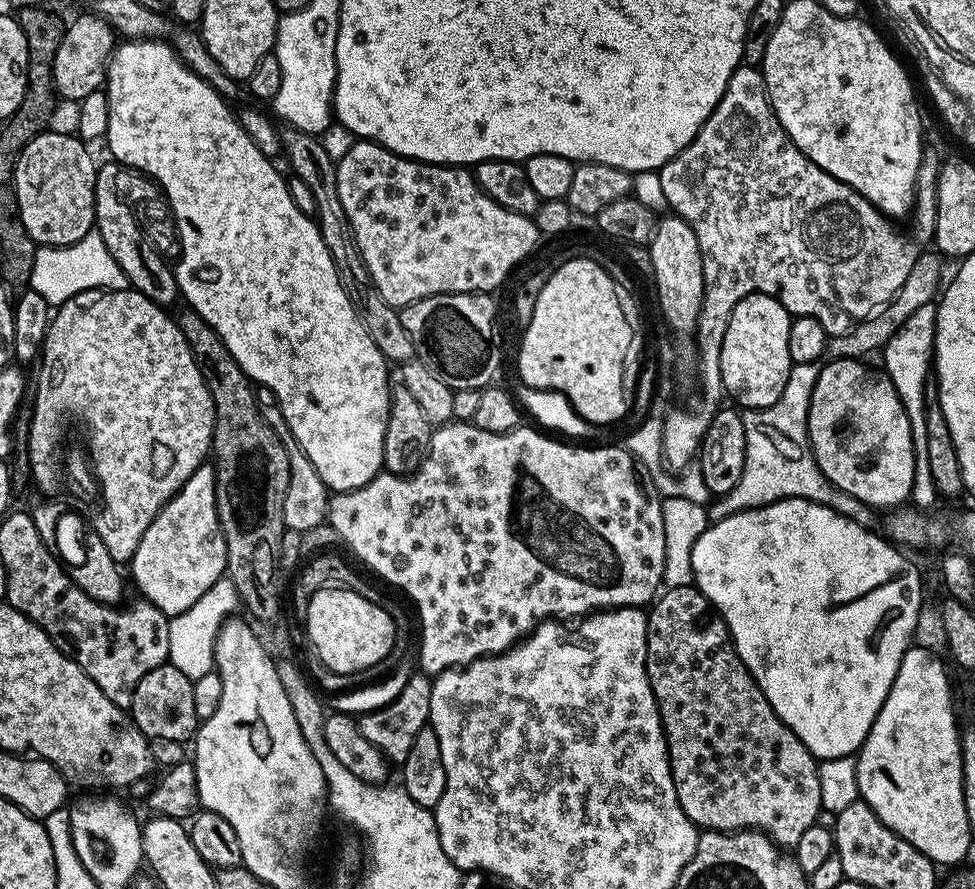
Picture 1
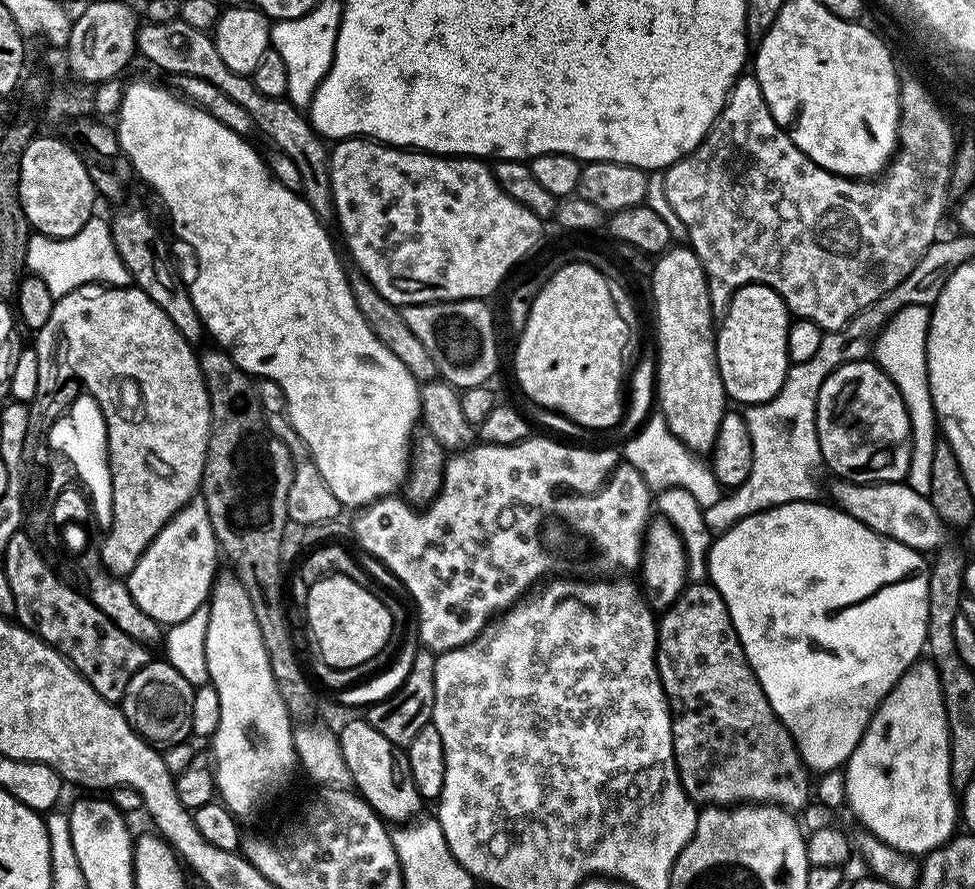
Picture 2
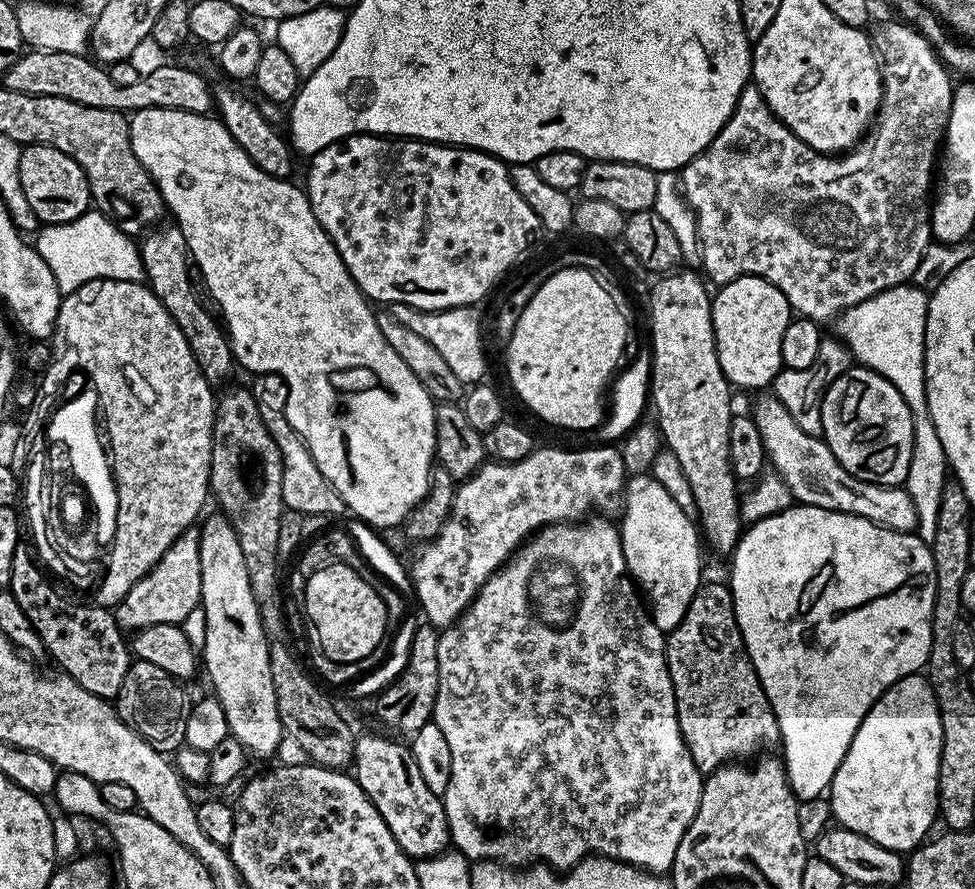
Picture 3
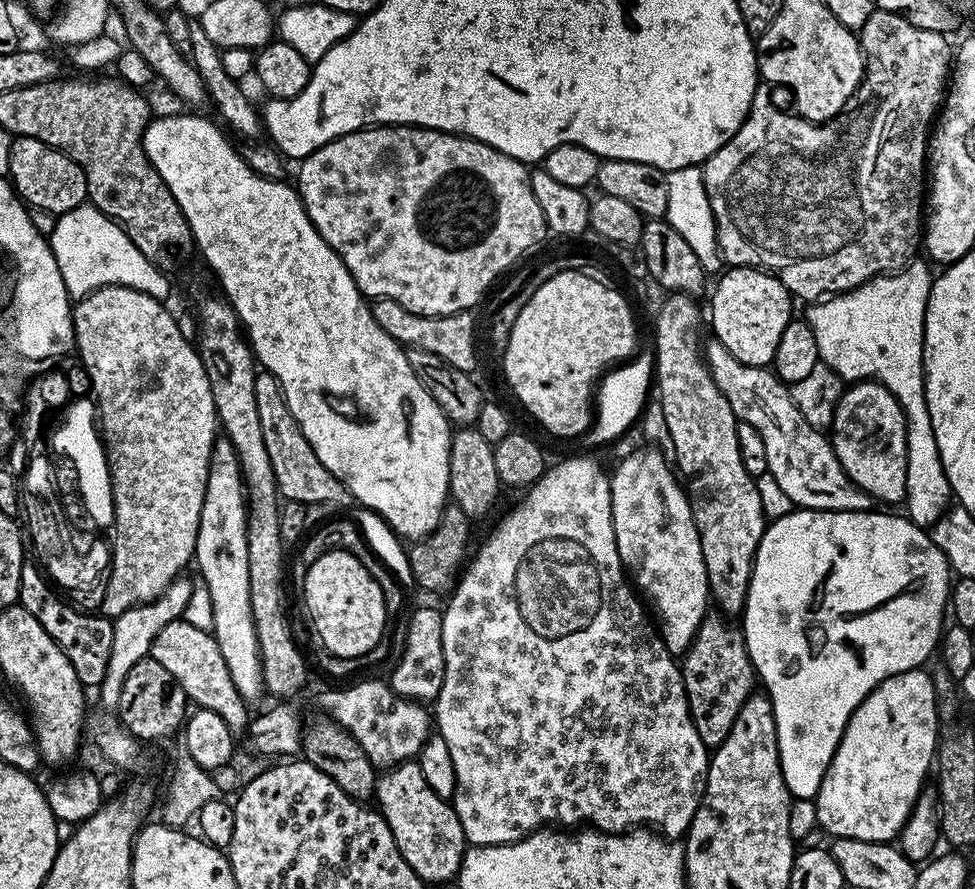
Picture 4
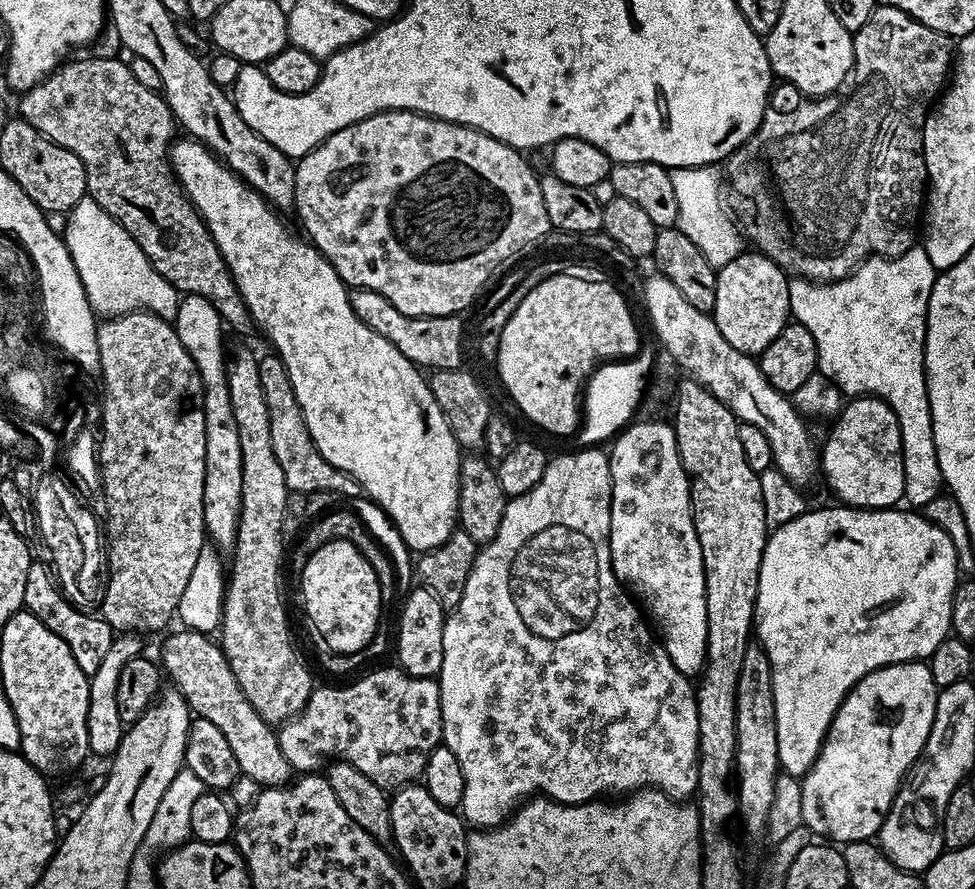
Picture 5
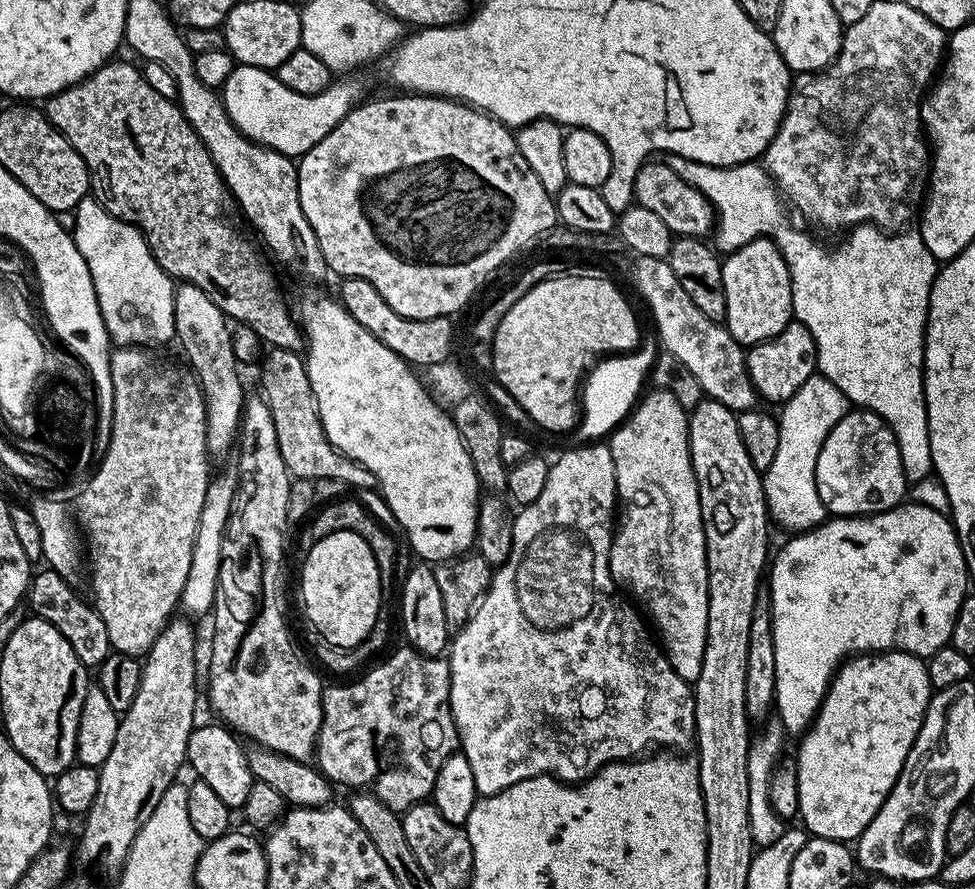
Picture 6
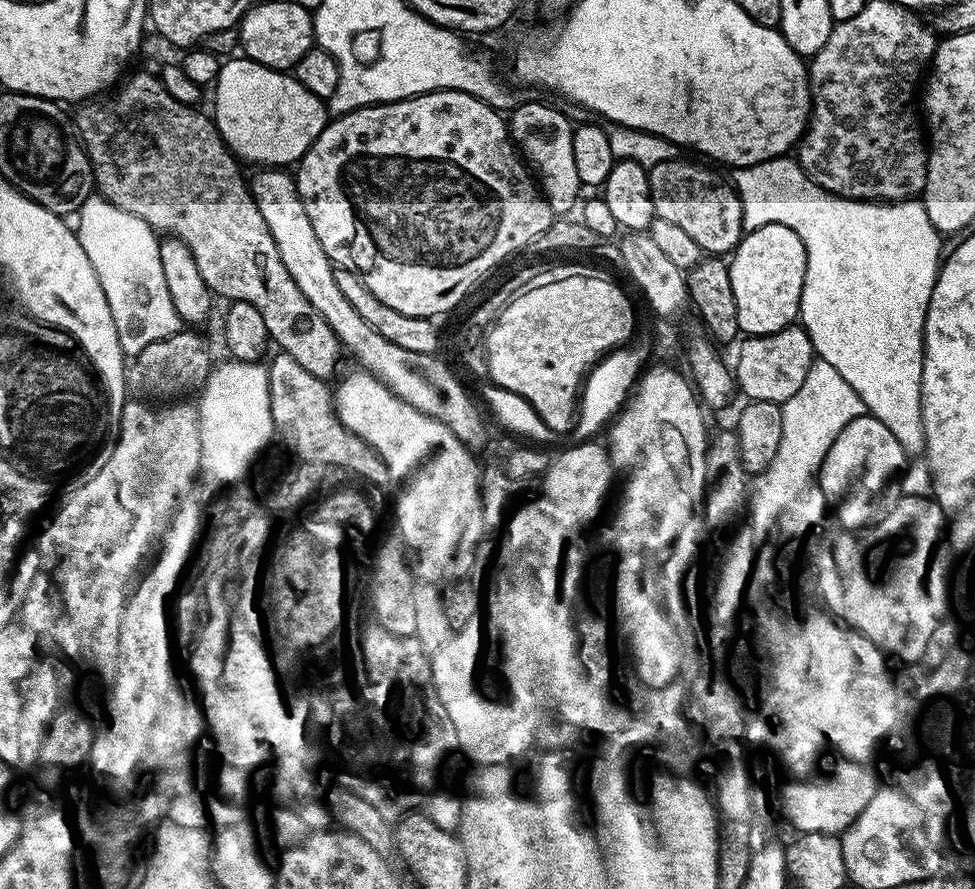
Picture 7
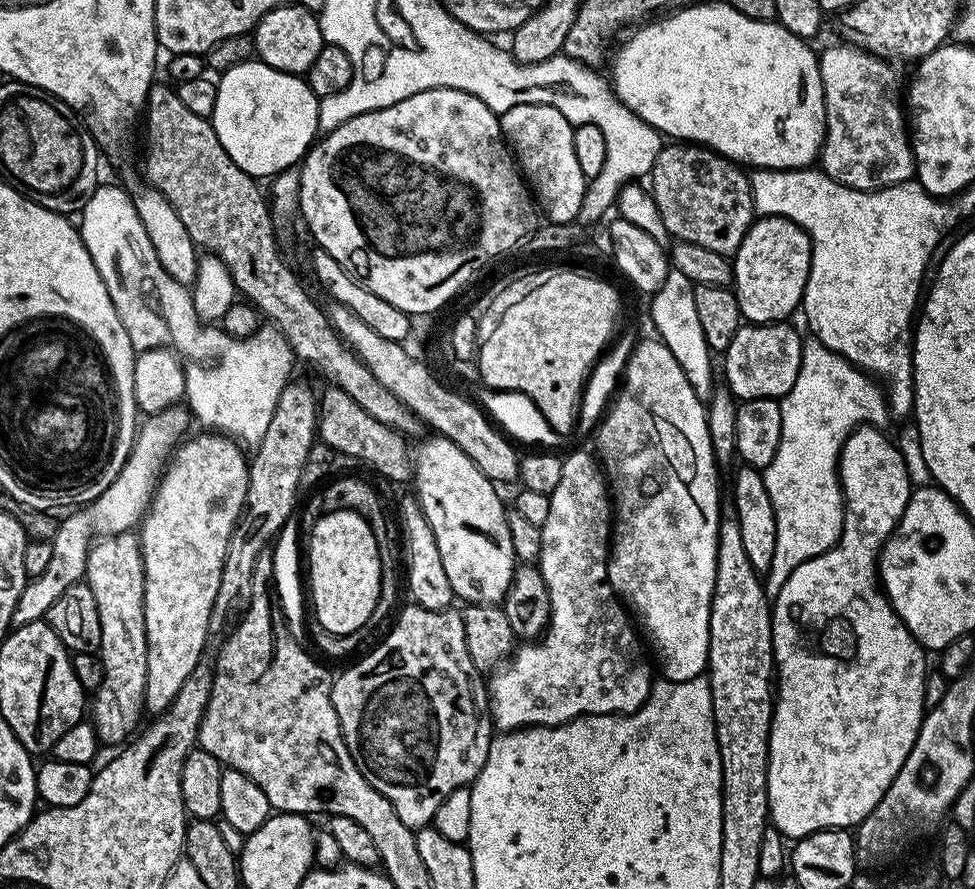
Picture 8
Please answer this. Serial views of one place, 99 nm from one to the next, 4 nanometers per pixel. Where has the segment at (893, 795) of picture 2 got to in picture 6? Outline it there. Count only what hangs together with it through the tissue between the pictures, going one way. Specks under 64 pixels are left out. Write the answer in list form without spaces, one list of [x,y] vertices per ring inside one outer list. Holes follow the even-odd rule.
[[[889,650],[873,656],[856,654],[845,659],[828,686],[816,719],[803,733],[800,753],[794,756],[800,795],[798,816],[800,820],[804,819],[803,827],[812,836],[852,842],[863,834],[900,777],[906,754],[910,754],[914,746],[914,738],[933,695],[927,663],[909,652]]]

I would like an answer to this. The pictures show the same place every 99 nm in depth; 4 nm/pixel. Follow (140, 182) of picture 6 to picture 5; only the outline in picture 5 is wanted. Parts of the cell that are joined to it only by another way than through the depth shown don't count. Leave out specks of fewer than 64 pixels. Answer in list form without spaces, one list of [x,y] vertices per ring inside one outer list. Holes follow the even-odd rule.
[[[95,54],[89,56],[89,60],[72,58],[61,63],[60,67],[49,72],[41,84],[23,93],[19,97],[19,119],[30,122],[30,126],[50,138],[50,142],[78,154],[88,179],[87,195],[129,232],[154,270],[166,282],[170,282],[180,294],[201,296],[209,300],[231,331],[232,328],[236,332],[246,331],[248,324],[250,326],[248,307],[236,288],[236,282],[210,230],[204,225],[200,211],[192,205],[173,172],[170,141],[177,135],[175,132],[178,132],[178,125],[170,106],[160,92],[146,90],[146,86],[138,82],[129,65],[110,57]]]

